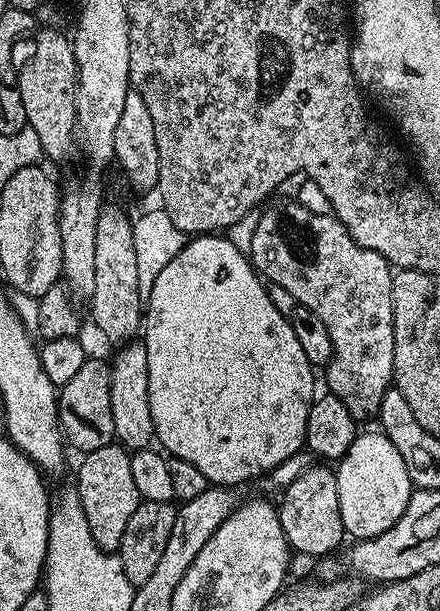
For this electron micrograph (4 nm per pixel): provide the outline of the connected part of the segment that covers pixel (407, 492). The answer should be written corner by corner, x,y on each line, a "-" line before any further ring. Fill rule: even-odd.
379,430
356,435
345,456
338,461
335,475
343,530
356,541
387,532
404,514
414,489
397,448

